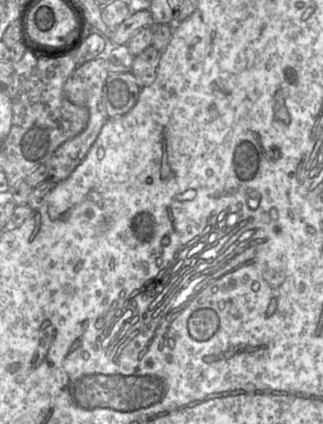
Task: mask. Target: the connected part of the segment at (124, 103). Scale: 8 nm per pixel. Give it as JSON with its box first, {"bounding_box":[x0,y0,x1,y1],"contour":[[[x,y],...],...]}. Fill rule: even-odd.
{"bounding_box":[103,72,141,118],"contour":[[[132,72],[109,74],[103,87],[108,118],[128,113],[138,101],[140,91],[141,88]]]}

